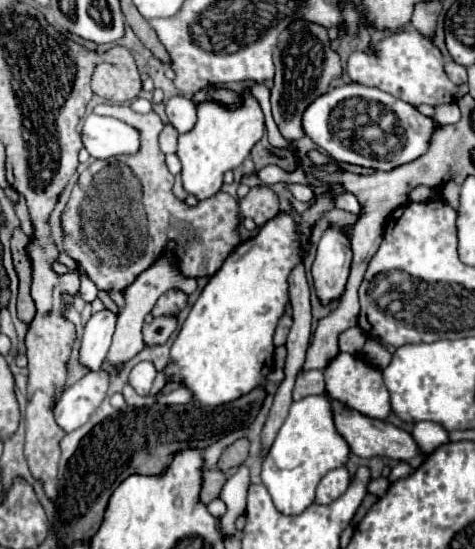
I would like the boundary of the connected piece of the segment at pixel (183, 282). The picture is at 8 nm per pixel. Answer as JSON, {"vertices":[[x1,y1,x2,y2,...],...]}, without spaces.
{"vertices":[[171,243,169,249,167,249,167,253,165,253,165,257,159,259,155,265,151,265,147,271,143,271,143,273,135,279,135,283,129,285,129,287,125,289,125,293,123,293,125,305,123,305,123,309,117,313,117,325,115,325,115,333,113,333,113,343,111,343,111,349,109,349,109,353,107,353,107,363,109,363,111,367,115,367,117,371,119,371,129,359,133,359,137,353,143,351,145,343,143,343,141,327,143,327,143,323,145,323,145,315,151,313,155,301,157,301,167,289,173,289,173,287,183,289,187,295,195,293,195,289,197,289,197,281,183,277,183,275,179,273,179,269,173,265,173,257,171,257,173,247,175,247,175,245]]}

